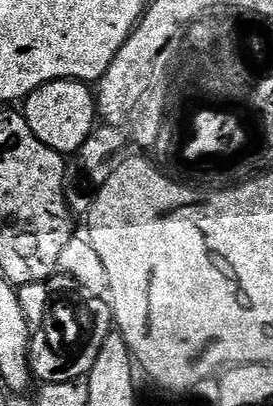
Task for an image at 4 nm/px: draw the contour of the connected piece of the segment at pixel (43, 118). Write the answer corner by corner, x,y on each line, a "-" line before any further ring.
50,81
25,98
21,112
33,135
37,135
45,147
64,155
78,154
91,138
97,122
97,97
87,89
90,88
82,81

